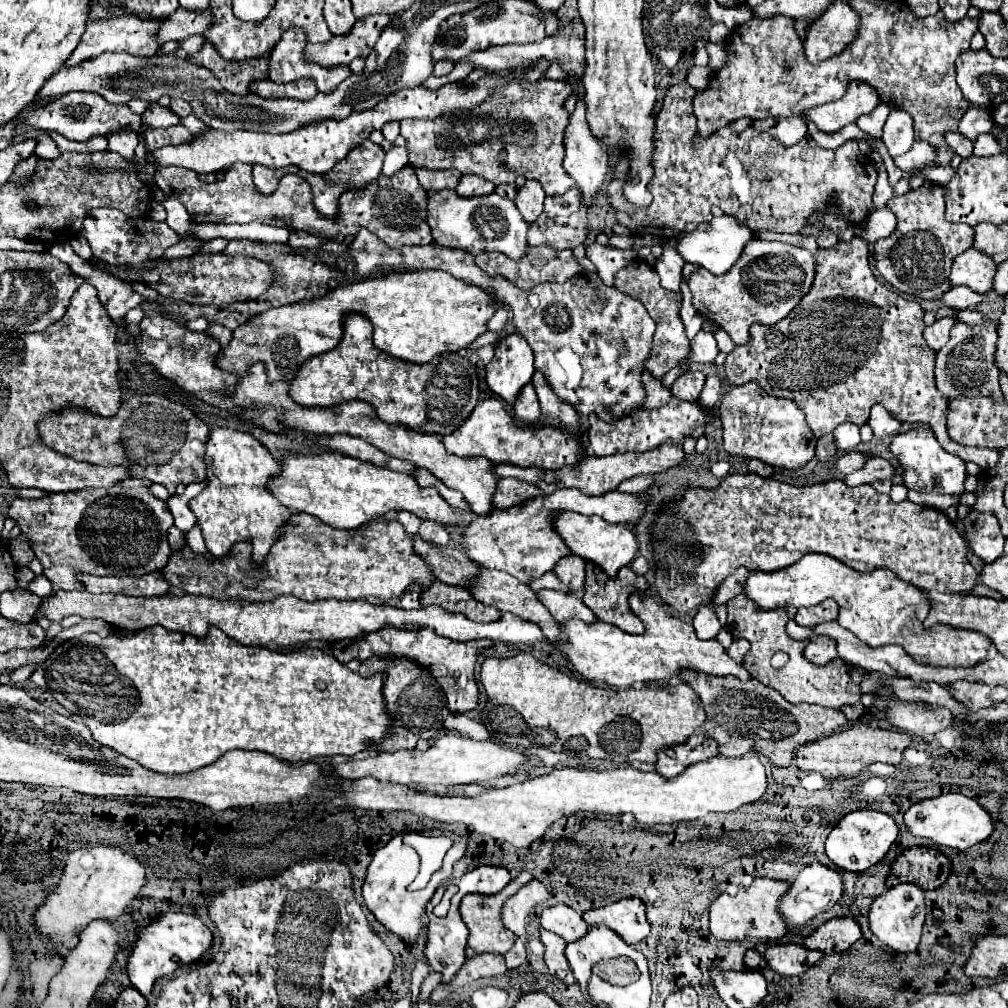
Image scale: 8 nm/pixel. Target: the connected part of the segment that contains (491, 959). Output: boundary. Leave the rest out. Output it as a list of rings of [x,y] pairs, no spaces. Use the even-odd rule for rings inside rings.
[[[480,954],[480,956],[466,960],[466,964],[462,966],[462,970],[458,972],[458,976],[454,980],[454,986],[462,986],[462,984],[468,984],[468,982],[478,980],[478,978],[502,976],[504,972],[506,972],[504,956],[500,956],[500,954]]]

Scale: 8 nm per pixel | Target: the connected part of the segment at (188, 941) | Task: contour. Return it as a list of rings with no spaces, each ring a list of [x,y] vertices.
[[[184,912],[156,914],[148,926],[138,930],[138,938],[132,944],[132,954],[126,964],[128,978],[132,986],[140,990],[142,996],[150,996],[152,986],[158,978],[176,972],[178,966],[194,964],[198,956],[202,956],[210,948],[210,944],[212,944],[212,932],[194,914],[184,914]]]

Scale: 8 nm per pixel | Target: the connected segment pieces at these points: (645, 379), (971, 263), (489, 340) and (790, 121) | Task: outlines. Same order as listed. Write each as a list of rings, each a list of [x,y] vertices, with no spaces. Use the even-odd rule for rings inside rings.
[[[648,372],[642,374],[642,384],[644,384],[644,390],[646,390],[642,410],[656,410],[660,406],[666,406],[666,402],[672,398],[670,388],[664,388],[662,382]]]
[[[970,248],[954,258],[950,282],[952,286],[962,284],[978,294],[984,294],[992,290],[994,274],[996,274],[996,262],[978,248]]]
[[[486,332],[486,334],[480,334],[480,336],[476,338],[476,342],[468,346],[468,350],[476,352],[478,348],[482,348],[482,346],[488,346],[488,344],[496,344],[496,342],[498,342],[498,336],[496,336],[494,332]]]
[[[790,116],[790,118],[778,118],[778,124],[770,128],[770,134],[778,138],[782,144],[792,144],[798,142],[800,138],[806,136],[806,124],[804,116]]]

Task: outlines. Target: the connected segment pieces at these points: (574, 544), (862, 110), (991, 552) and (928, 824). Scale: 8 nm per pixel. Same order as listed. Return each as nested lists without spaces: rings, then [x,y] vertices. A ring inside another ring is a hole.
[[[562,512],[556,518],[556,530],[574,554],[598,564],[610,578],[614,578],[622,566],[628,566],[638,552],[636,536],[628,526],[608,524],[598,516],[582,516],[576,512]]]
[[[850,82],[842,100],[826,106],[812,108],[806,118],[812,120],[822,132],[838,132],[842,126],[856,122],[858,116],[870,114],[880,104],[878,92],[866,82]]]
[[[972,508],[968,516],[962,520],[962,524],[964,524],[964,536],[968,542],[968,548],[978,558],[990,564],[1002,556],[1004,536],[1000,532],[1000,526],[994,514],[978,512]]]
[[[942,794],[932,800],[922,800],[904,814],[904,822],[914,836],[922,836],[932,840],[934,844],[956,848],[956,850],[968,850],[984,840],[988,840],[994,832],[994,822],[990,814],[974,800],[964,794]]]

